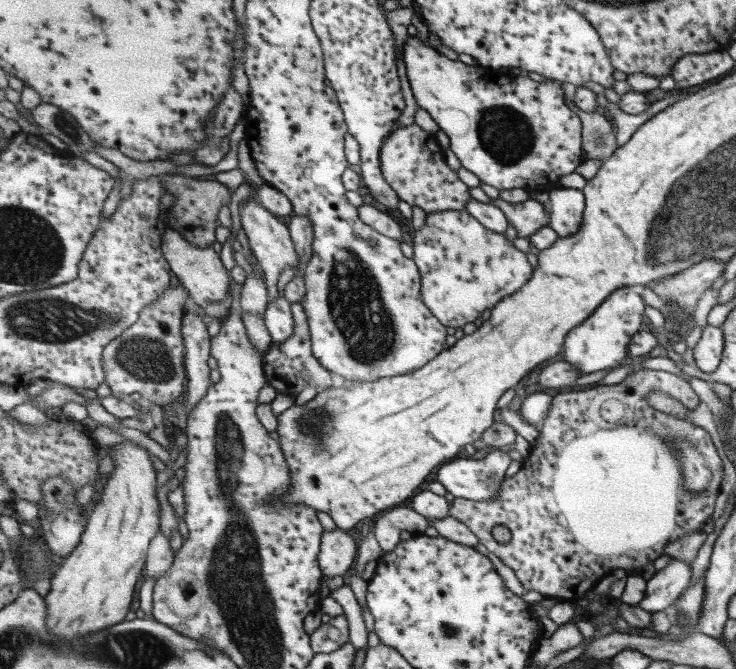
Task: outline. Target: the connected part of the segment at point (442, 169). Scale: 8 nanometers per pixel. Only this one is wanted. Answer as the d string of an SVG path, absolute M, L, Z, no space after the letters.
M416 123L406 128L395 129L381 150L381 170L389 184L398 192L400 200L410 206L418 206L427 215L445 210L467 210L467 204L474 198L470 187L457 176L457 170L449 168L449 164L445 162L444 150L435 133L427 132Z

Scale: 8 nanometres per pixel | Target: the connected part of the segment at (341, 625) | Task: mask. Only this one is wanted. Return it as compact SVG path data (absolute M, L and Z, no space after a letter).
M345 614L333 617L312 633L312 646L319 653L335 653L350 640L350 622Z

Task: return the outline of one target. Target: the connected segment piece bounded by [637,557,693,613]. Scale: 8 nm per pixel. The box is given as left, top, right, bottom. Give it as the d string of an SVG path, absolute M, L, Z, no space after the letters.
M671 558L669 564L656 571L647 583L647 594L637 605L649 613L667 610L676 604L692 583L693 564L683 559Z

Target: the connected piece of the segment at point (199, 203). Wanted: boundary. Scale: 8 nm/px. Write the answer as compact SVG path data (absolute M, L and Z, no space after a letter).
M171 173L165 175L165 188L175 196L170 209L177 221L175 221L175 225L171 228L183 233L185 240L189 240L191 244L197 244L201 248L213 247L213 244L215 244L217 219L219 218L221 208L231 202L229 188L216 180L198 181L193 177Z

